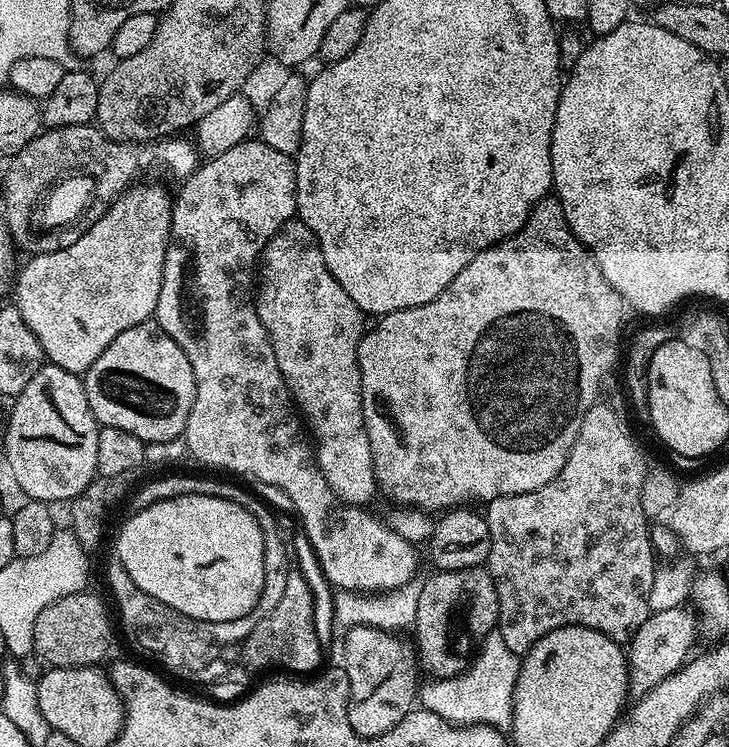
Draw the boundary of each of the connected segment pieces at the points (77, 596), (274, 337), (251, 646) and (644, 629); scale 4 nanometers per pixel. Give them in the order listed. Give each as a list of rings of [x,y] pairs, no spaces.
[[[92,590],[75,592],[66,598],[58,598],[58,602],[50,602],[38,614],[38,622],[34,622],[34,638],[32,651],[45,660],[48,668],[86,668],[99,665],[100,659],[108,652],[108,639],[112,636],[112,624],[108,621],[108,612],[104,604],[92,593]]]
[[[285,224],[280,231],[272,235],[268,245],[264,247],[262,263],[258,268],[258,295],[255,302],[256,313],[268,332],[272,349],[278,358],[278,366],[288,382],[295,407],[306,421],[310,432],[312,427],[316,463],[324,471],[326,482],[346,503],[367,505],[367,500],[378,492],[378,481],[376,472],[372,469],[370,438],[366,434],[360,393],[358,346],[362,335],[362,313],[360,307],[350,298],[350,294],[346,294],[346,290],[342,290],[342,286],[330,274],[316,235],[304,224]]]
[[[313,595],[309,600],[302,600],[302,604],[278,604],[278,612],[270,610],[244,639],[243,643],[248,646],[248,664],[252,664],[252,660],[256,660],[256,664],[264,660],[268,670],[285,668],[288,674],[315,673],[321,667],[320,636],[316,633],[317,606],[317,597]]]
[[[681,606],[674,610],[653,612],[642,622],[632,639],[627,641],[628,691],[639,698],[647,694],[658,682],[670,678],[688,663],[698,637],[698,616],[691,607]]]

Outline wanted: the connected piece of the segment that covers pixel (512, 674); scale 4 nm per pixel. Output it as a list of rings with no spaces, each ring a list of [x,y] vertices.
[[[496,628],[481,639],[478,648],[470,665],[458,675],[434,678],[426,685],[423,683],[418,698],[427,711],[438,714],[455,726],[486,724],[502,730],[512,723],[513,691],[520,660],[517,653],[509,650]]]

